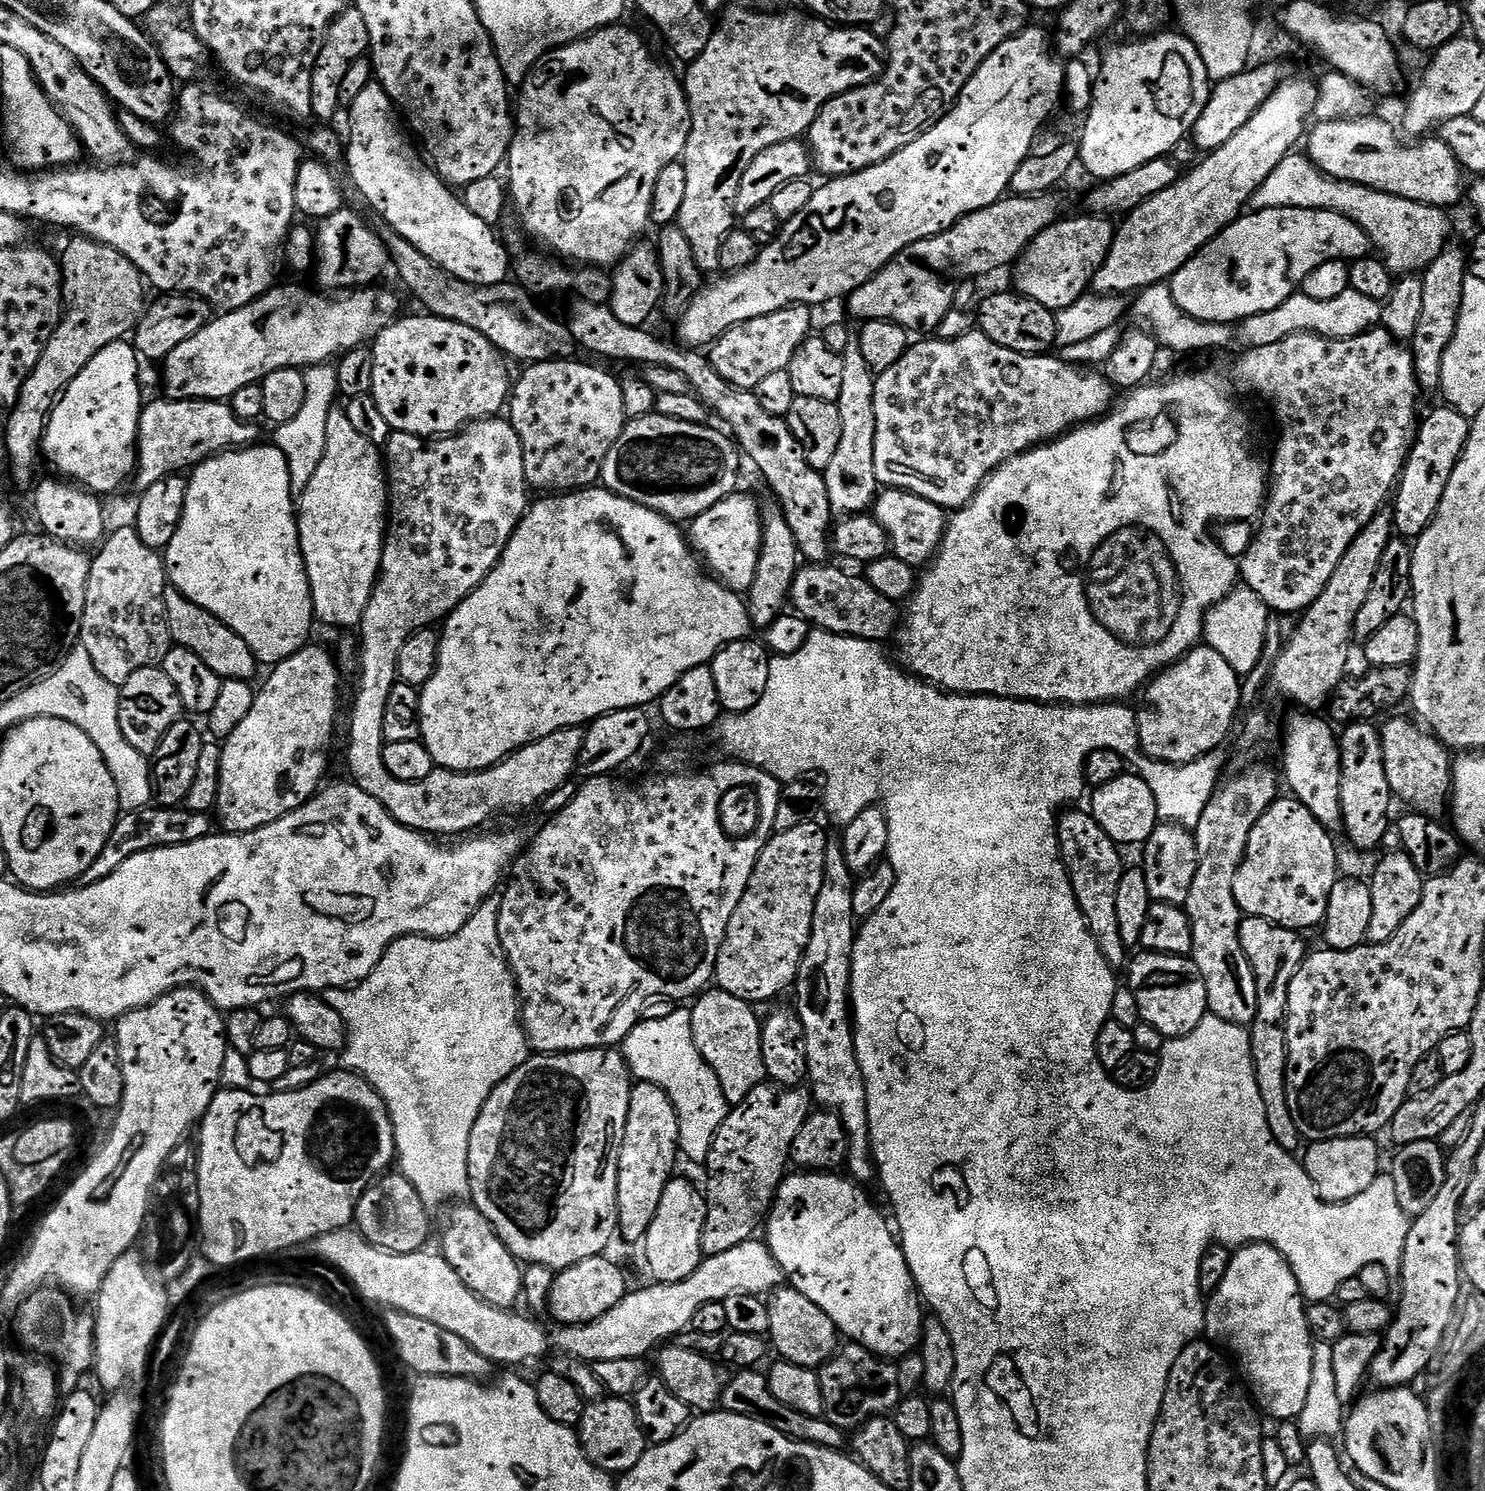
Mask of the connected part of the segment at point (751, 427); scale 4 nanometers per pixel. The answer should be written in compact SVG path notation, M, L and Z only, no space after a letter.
M580 298L575 302L577 304L573 306L572 313L566 316L566 323L568 329L572 332L572 337L576 339L577 345L583 351L585 348L586 351L593 352L596 356L605 356L608 360L633 360L634 363L640 364L639 366L650 364L654 366L670 366L670 370L678 370L678 374L684 375L691 382L693 389L699 393L709 409L715 415L717 412L732 427L730 432L738 445L739 451L747 459L748 456L752 459L753 466L764 475L765 482L772 487L772 492L776 495L777 502L780 503L777 504L779 511L783 512L786 522L794 534L794 542L798 546L801 557L805 561L814 564L825 563L829 559L828 556L830 556L830 537L834 527L834 513L830 506L830 494L826 494L826 482L824 481L823 471L810 466L810 462L804 453L804 448L798 442L798 438L794 438L787 419L768 413L762 407L762 402L758 402L755 391L746 388L736 388L730 382L726 382L726 378L722 378L722 374L718 374L718 370L714 370L711 359L703 351L681 346L676 342L667 344L666 341L659 340L656 336L651 336L648 330L644 328L626 326L626 322L619 320L607 303L597 302L592 298Z

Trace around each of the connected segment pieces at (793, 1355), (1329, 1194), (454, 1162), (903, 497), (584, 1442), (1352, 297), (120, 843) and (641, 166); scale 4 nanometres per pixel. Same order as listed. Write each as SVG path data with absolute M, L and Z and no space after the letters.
M781 1286L771 1293L768 1300L770 1310L770 1330L767 1339L775 1355L782 1360L789 1360L794 1366L819 1370L836 1355L842 1344L842 1337L830 1314L818 1310L806 1294L791 1286Z
M1347 1136L1318 1140L1307 1145L1308 1153L1306 1148L1302 1163L1321 1200L1328 1204L1341 1204L1350 1198L1358 1198L1362 1190L1374 1186L1374 1182L1382 1175L1380 1148L1374 1141L1372 1136Z
M493 894L484 901L478 909L458 930L458 934L450 934L446 938L433 936L403 936L398 938L382 954L378 966L360 984L353 984L350 988L327 988L322 994L325 1002L334 1006L338 1014L342 1014L342 1022L348 1031L348 1042L342 1049L344 1056L343 1067L363 1076L370 1086L383 1100L386 1110L390 1114L390 1122L394 1126L394 1142L396 1143L396 1160L399 1171L418 1190L418 1198L430 1210L436 1210L439 1204L459 1201L469 1195L468 1191L468 1155L470 1154L470 1130L474 1130L474 1122L478 1122L482 1106L486 1098L501 1084L518 1066L522 1066L530 1055L528 1035L524 1032L524 1025L520 1018L520 998L516 991L516 977L512 968L504 958L504 951L498 938L498 914L500 913L500 896Z
M884 488L877 495L874 515L882 530L886 530L891 555L917 570L931 564L936 551L940 549L940 543L944 541L945 509L930 502L930 498L922 498L913 492L901 488Z
M601 1398L587 1405L578 1425L580 1444L586 1458L609 1474L623 1474L638 1466L638 1458L650 1447L638 1422L635 1403L628 1398Z
M1351 290L1338 294L1338 298L1330 298L1330 302L1317 302L1315 298L1306 298L1303 294L1291 296L1282 306L1269 312L1254 314L1250 318L1239 321L1239 343L1248 348L1270 346L1287 336L1299 332L1313 332L1319 336L1329 336L1332 340L1345 340L1367 332L1380 324L1381 301L1366 298L1366 294L1358 294Z
M149 806L138 811L123 813L115 824L102 853L94 860L94 865L81 876L82 886L93 885L102 878L118 870L127 858L134 854L148 852L150 849L169 848L172 845L188 845L190 842L200 841L201 838L211 835L211 817L205 812L190 811L185 807L161 808Z
M614 23L609 28L599 28L597 32L591 32L580 40L564 44L561 48L554 48L532 67L519 89L519 92L521 91L520 108L518 104L514 112L512 145L508 147L506 187L510 193L511 203L516 203L514 212L521 229L537 245L547 246L557 257L567 258L580 266L608 266L604 264L615 266L643 237L640 235L650 228L654 182L658 182L658 174L662 174L666 166L677 163L683 157L684 147L688 141L688 131L692 128L692 121L688 114L688 97L684 95L681 77L675 76L664 65L666 63L663 59L652 56L640 34L632 31L628 26L620 27L619 23Z

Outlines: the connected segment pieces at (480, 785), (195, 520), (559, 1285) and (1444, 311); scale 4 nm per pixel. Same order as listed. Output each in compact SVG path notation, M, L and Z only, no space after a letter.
M507 418L475 420L453 436L439 438L393 432L382 453L386 461L387 511L390 515L384 533L380 573L358 627L360 681L356 684L352 717L348 720L348 772L352 775L349 776L351 783L366 790L374 802L382 802L385 810L404 828L436 838L456 838L483 829L480 827L487 820L503 812L518 812L534 804L540 806L549 796L557 795L561 791L559 788L576 772L578 754L582 754L584 728L554 730L554 734L546 734L546 738L522 746L492 768L477 772L433 767L430 778L422 778L422 782L402 782L386 770L386 762L382 762L386 743L386 702L390 702L390 690L394 690L398 683L398 654L402 654L406 638L410 638L412 632L439 625L487 578L490 570L494 570L506 550L506 542L510 542L514 530L528 512L530 489L522 462L522 442L518 442L518 434Z
M268 443L269 445L263 444L219 452L216 456L211 456L210 459L204 460L191 469L188 489L186 490L186 506L182 510L178 530L174 530L174 538L170 538L170 546L163 549L162 555L166 580L171 587L179 590L190 602L202 606L202 610L210 610L210 614L214 614L214 618L218 618L226 626L230 626L230 630L234 630L234 634L238 634L238 638L242 638L242 642L246 642L246 646L250 646L250 650L256 655L256 659L261 665L275 666L293 656L298 650L302 650L304 645L309 643L311 636L308 635L312 632L314 615L307 568L304 565L303 554L300 552L299 526L297 524L298 508L294 503L288 460L280 448L271 443Z
M607 1255L586 1258L586 1262L578 1262L556 1273L548 1299L548 1312L557 1320L557 1325L594 1322L602 1318L606 1310L614 1310L614 1306L618 1306L618 1302L622 1302L622 1298L628 1295L630 1285L623 1270L608 1259Z
M1449 246L1422 273L1422 315L1418 330L1414 330L1410 351L1414 358L1416 380L1421 389L1439 389L1442 378L1442 358L1446 358L1446 346L1458 330L1458 314L1462 310L1462 286L1468 274L1468 254L1463 247Z

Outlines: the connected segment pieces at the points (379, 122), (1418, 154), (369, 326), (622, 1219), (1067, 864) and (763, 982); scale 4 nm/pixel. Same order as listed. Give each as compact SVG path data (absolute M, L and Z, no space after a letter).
M378 82L368 84L366 90L362 90L358 98L354 98L347 112L352 119L352 129L349 130L348 136L346 132L348 172L352 175L357 190L364 195L365 202L374 211L384 215L383 223L394 229L402 238L406 238L406 242L422 250L422 254L426 254L430 262L438 262L442 270L454 274L454 278L462 278L471 284L505 283L510 276L510 257L497 229L482 222L482 218L477 218L475 214L470 214L463 199L445 184L431 163L418 151L417 145L404 137L405 129L396 125L395 116L398 116L398 109L386 94L384 87Z
M1369 114L1356 120L1321 120L1313 123L1306 136L1308 159L1330 178L1354 182L1435 208L1448 210L1451 204L1465 199L1466 173L1446 142L1439 138L1405 142L1397 129L1396 133L1386 121L1375 120L1374 117Z
M274 286L265 296L242 306L237 312L226 312L208 321L194 338L186 338L179 346L174 346L163 360L164 392L169 400L222 400L231 401L242 386L260 384L274 370L299 368L307 370L316 364L335 361L351 348L358 348L375 341L386 325L397 319L399 300L386 293L376 293L375 287L344 290L331 300L331 295L321 291L307 292L304 288L280 288Z
M633 1083L630 1114L618 1158L618 1229L619 1239L639 1245L658 1214L662 1190L673 1179L680 1150L680 1123L675 1106L663 1090L653 1084Z
M1072 810L1061 811L1056 821L1060 859L1063 860L1064 869L1067 870L1072 883L1074 898L1078 898L1078 906L1086 918L1092 937L1098 942L1098 950L1102 950L1106 962L1112 965L1113 969L1120 970L1120 967L1123 969L1126 964L1126 956L1124 960L1126 949L1122 942L1122 933L1118 931L1118 882L1126 871L1126 864L1120 861L1121 849L1106 834L1106 830L1102 830L1102 826L1098 826L1098 822L1092 817L1091 811L1068 811Z
M816 822L794 826L794 830L776 832L768 841L754 866L754 874L750 874L746 894L742 894L742 902L738 902L738 910L734 910L730 926L726 926L726 934L718 950L714 984L719 991L734 994L734 998L747 1000L753 1006L760 1006L763 1000L772 1000L795 985L804 951L810 942L814 902L818 902L818 890L822 890L829 843L830 837Z

